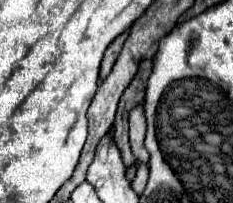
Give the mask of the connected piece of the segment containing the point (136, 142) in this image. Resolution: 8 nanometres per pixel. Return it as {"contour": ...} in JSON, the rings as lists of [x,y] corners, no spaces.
{"contour":[[[137,105],[129,115],[129,143],[137,163],[149,161],[149,153],[143,147],[143,139],[145,139],[145,115],[143,115],[143,107]]]}

